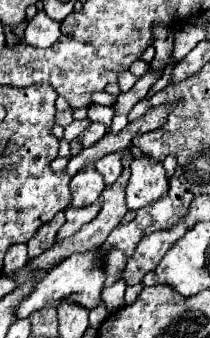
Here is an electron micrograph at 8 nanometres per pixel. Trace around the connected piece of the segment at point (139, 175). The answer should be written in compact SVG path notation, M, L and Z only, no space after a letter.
M150 156L134 158L130 164L132 176L126 188L126 204L128 210L138 210L160 200L168 192L168 178L164 174L164 166L160 160Z

